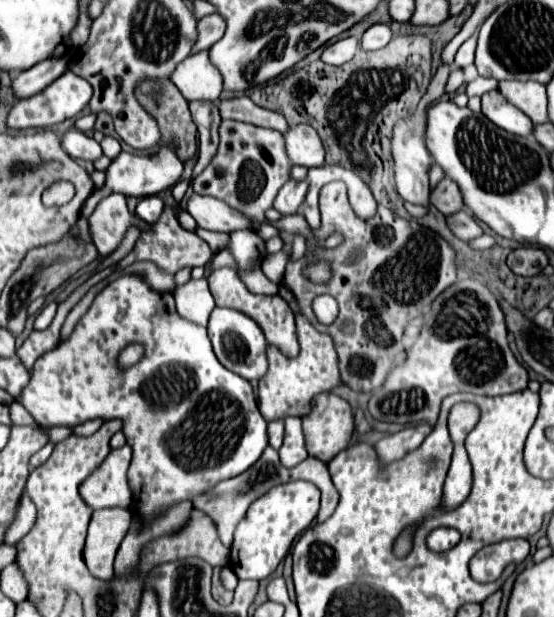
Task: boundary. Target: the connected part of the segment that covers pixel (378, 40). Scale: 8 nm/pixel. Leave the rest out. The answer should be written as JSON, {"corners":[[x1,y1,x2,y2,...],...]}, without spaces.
{"corners":[[375,24,371,28,365,30,365,34,361,36,361,50,379,50,385,44,389,44,389,40,393,38,391,28,385,24]]}

